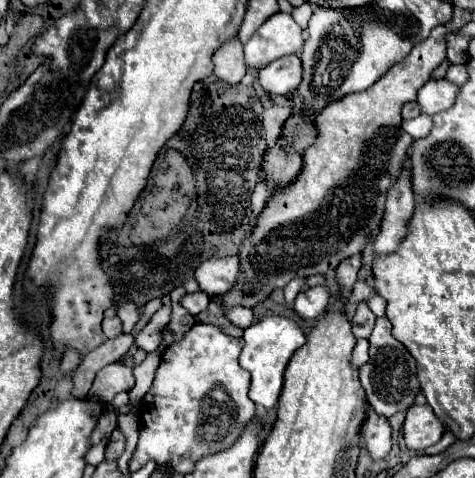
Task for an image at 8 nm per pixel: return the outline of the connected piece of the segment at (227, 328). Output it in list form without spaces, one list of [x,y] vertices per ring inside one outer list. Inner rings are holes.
[[[209,304],[209,308],[207,308],[205,312],[201,312],[201,314],[197,314],[195,318],[197,318],[199,322],[207,322],[207,324],[215,324],[215,326],[219,326],[225,334],[231,334],[231,336],[241,336],[241,334],[243,334],[241,328],[229,324],[229,320],[225,318],[223,310],[221,310],[219,306],[215,306],[215,304]]]

